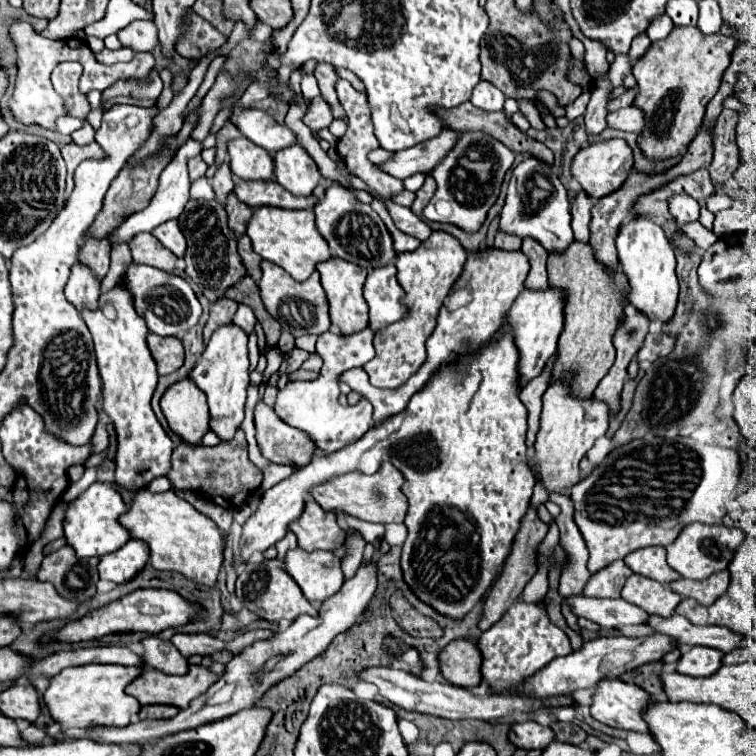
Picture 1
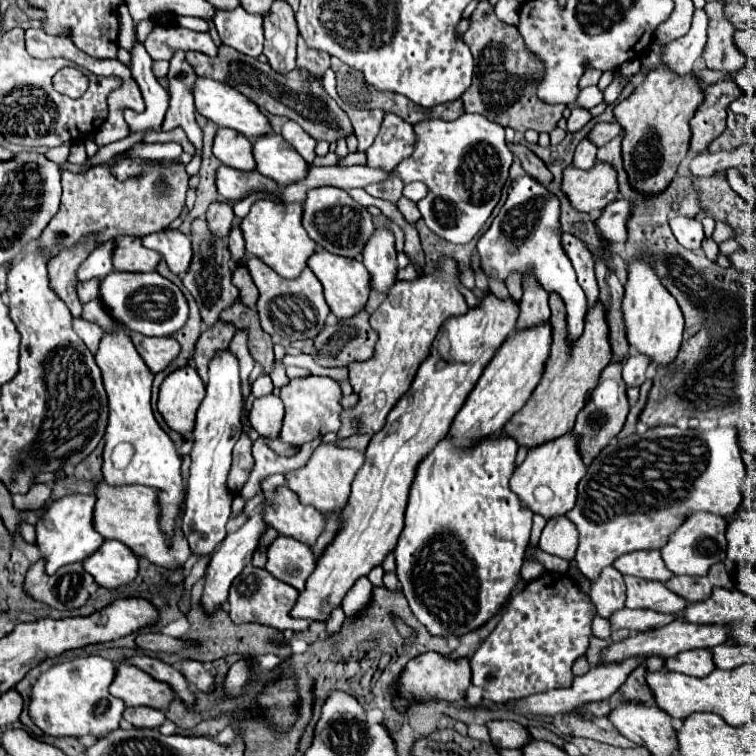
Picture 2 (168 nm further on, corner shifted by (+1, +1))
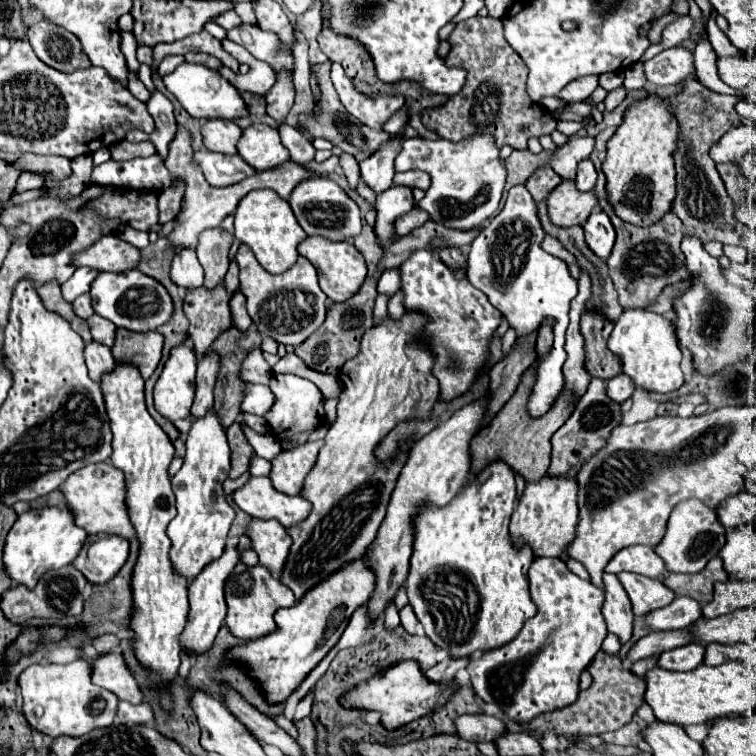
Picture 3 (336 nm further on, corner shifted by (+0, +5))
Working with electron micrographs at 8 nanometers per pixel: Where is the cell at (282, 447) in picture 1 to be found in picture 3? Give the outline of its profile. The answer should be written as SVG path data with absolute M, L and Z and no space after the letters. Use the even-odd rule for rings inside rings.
M249 384L245 390L245 398L241 402L241 410L257 416L265 416L273 408L273 392L269 392L263 384Z

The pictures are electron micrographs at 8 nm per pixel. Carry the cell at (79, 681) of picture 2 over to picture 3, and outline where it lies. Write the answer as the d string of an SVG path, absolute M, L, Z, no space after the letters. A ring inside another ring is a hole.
M79 658L69 664L35 664L19 676L23 712L27 722L49 736L83 736L95 728L113 724L119 698L111 692L103 694L91 682L93 666Z

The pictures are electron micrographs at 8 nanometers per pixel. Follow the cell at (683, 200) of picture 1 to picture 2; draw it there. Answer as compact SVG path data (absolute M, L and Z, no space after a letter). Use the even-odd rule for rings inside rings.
M678 216L674 220L670 220L670 228L674 238L688 250L698 252L704 240L704 232L702 232L702 224L696 218L686 218L686 216Z

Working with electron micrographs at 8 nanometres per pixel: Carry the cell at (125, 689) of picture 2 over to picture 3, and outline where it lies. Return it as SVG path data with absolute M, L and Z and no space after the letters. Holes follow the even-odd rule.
M109 652L103 654L99 660L93 662L93 684L111 690L117 694L119 700L141 704L143 702L143 690L137 684L137 678L133 670L123 660L123 654Z

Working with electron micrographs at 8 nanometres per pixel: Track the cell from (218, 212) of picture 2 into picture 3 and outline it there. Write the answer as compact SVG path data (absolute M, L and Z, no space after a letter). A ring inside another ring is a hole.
M221 226L209 228L209 232L201 232L201 240L197 244L197 258L205 270L207 288L217 286L217 282L225 278L231 244L233 244L233 234L223 230Z

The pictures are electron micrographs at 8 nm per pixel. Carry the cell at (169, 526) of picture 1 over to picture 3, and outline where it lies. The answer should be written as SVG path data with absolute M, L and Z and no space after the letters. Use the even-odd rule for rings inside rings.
M109 462L101 464L89 464L77 472L73 472L61 486L67 506L73 508L75 520L81 528L85 528L89 534L115 534L127 540L135 540L137 532L129 520L129 510L125 504L127 496L127 484L121 470L111 466Z

